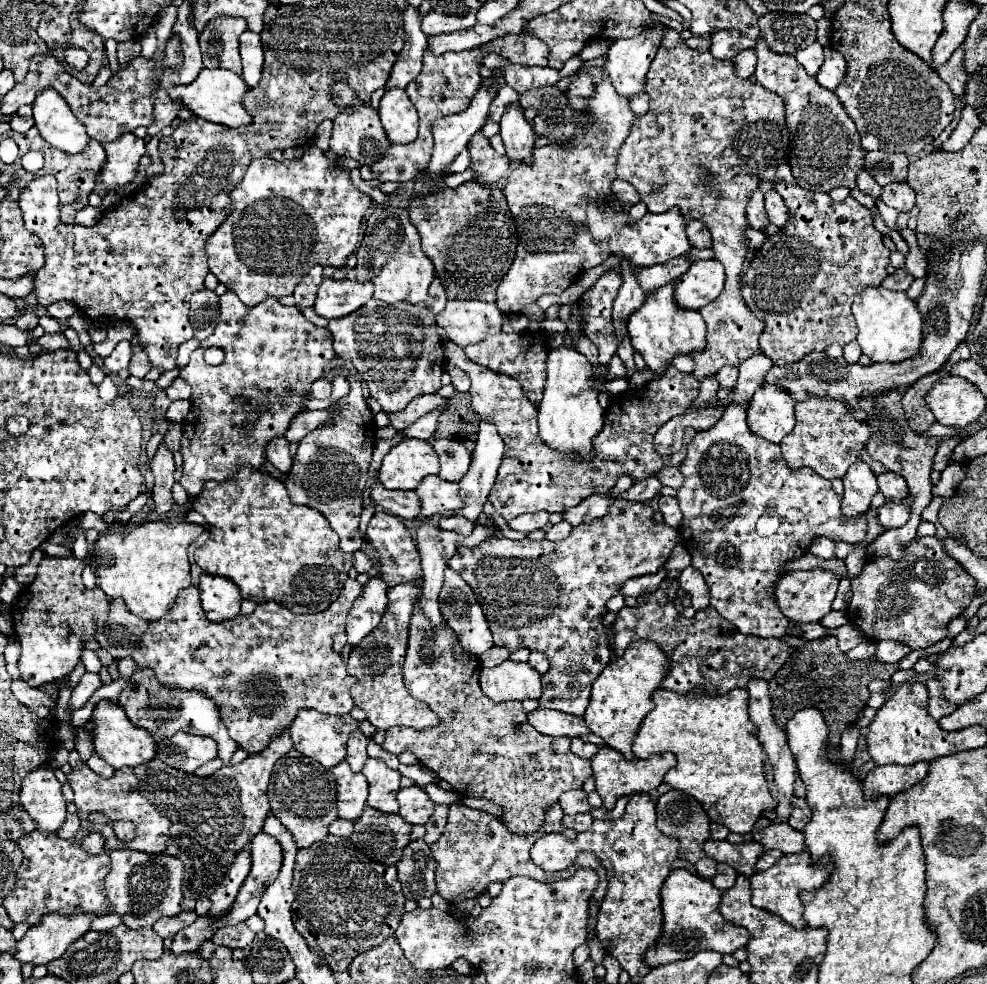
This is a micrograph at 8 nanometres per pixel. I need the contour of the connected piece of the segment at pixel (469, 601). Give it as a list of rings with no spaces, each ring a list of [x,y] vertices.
[[[446,568],[444,572],[444,586],[440,590],[440,612],[446,620],[446,624],[456,632],[462,648],[466,648],[468,652],[480,656],[484,654],[488,648],[494,646],[492,642],[492,632],[488,628],[488,622],[486,622],[486,616],[472,592],[472,588],[452,570],[452,568]]]

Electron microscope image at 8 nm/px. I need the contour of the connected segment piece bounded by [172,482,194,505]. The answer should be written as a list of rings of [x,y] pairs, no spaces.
[[[175,482],[174,484],[175,485],[173,485],[172,487],[172,495],[176,504],[185,505],[189,504],[190,502],[192,502],[192,500],[194,500],[193,497],[188,496],[188,493],[184,490],[179,482]]]

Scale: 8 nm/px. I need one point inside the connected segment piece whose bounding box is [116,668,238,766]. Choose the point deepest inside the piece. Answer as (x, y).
(161, 711)

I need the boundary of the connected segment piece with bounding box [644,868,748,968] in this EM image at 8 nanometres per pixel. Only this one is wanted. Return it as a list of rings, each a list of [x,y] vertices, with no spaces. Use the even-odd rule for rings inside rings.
[[[684,868],[674,870],[660,888],[660,900],[662,900],[662,912],[664,912],[662,932],[660,932],[660,938],[656,940],[656,944],[644,952],[644,962],[650,968],[656,968],[662,964],[692,958],[694,954],[698,954],[702,950],[734,954],[736,950],[746,948],[748,932],[746,932],[746,928],[734,926],[734,924],[726,922],[724,916],[720,916],[720,912],[718,912],[720,896],[722,896],[722,892],[718,888],[714,888],[710,880],[702,880]]]

